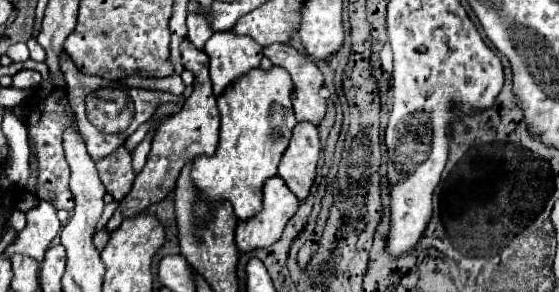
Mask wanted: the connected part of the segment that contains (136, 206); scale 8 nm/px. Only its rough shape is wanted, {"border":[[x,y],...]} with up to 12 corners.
{"border":[[180,41],[194,91],[152,139],[108,231],[164,199],[188,159],[216,151],[208,55]]}

